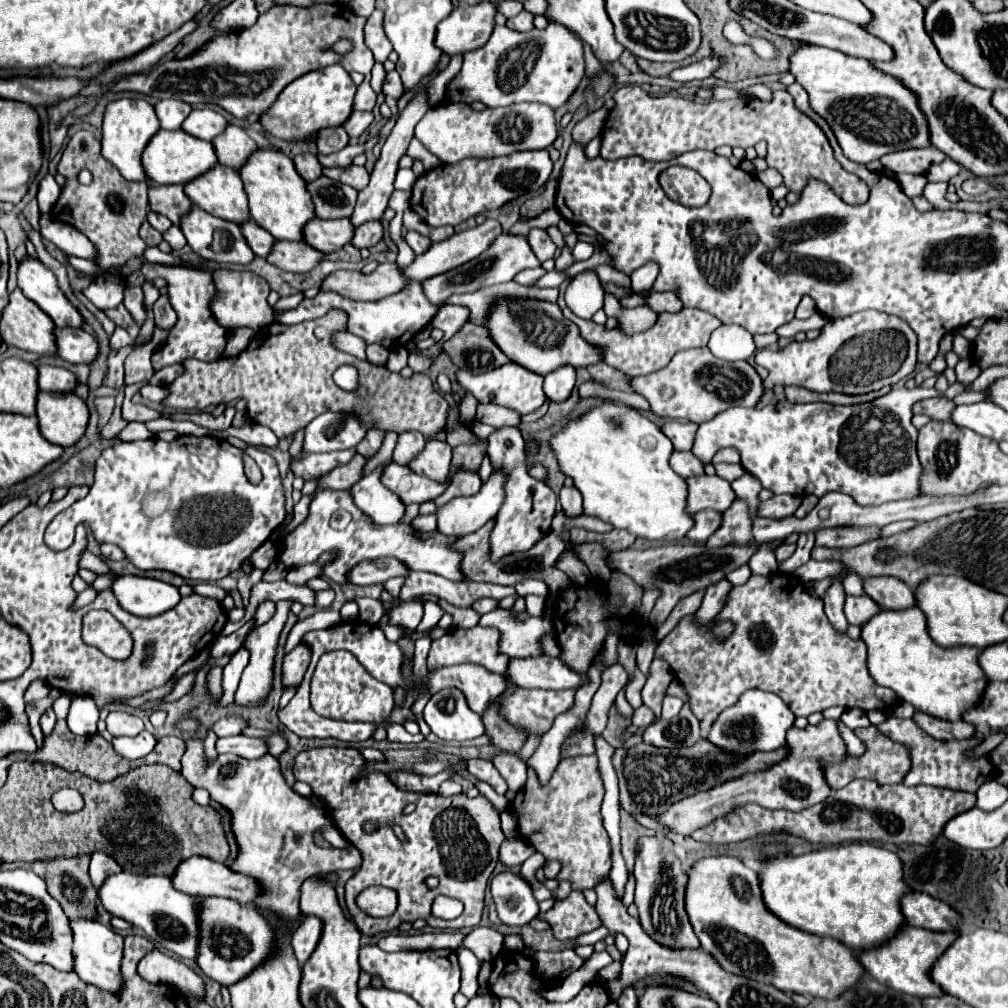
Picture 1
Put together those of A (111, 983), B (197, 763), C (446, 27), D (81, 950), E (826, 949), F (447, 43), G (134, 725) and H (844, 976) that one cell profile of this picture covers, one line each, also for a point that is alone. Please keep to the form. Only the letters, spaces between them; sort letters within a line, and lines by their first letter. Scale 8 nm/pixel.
A D
B
C F
E H
G

